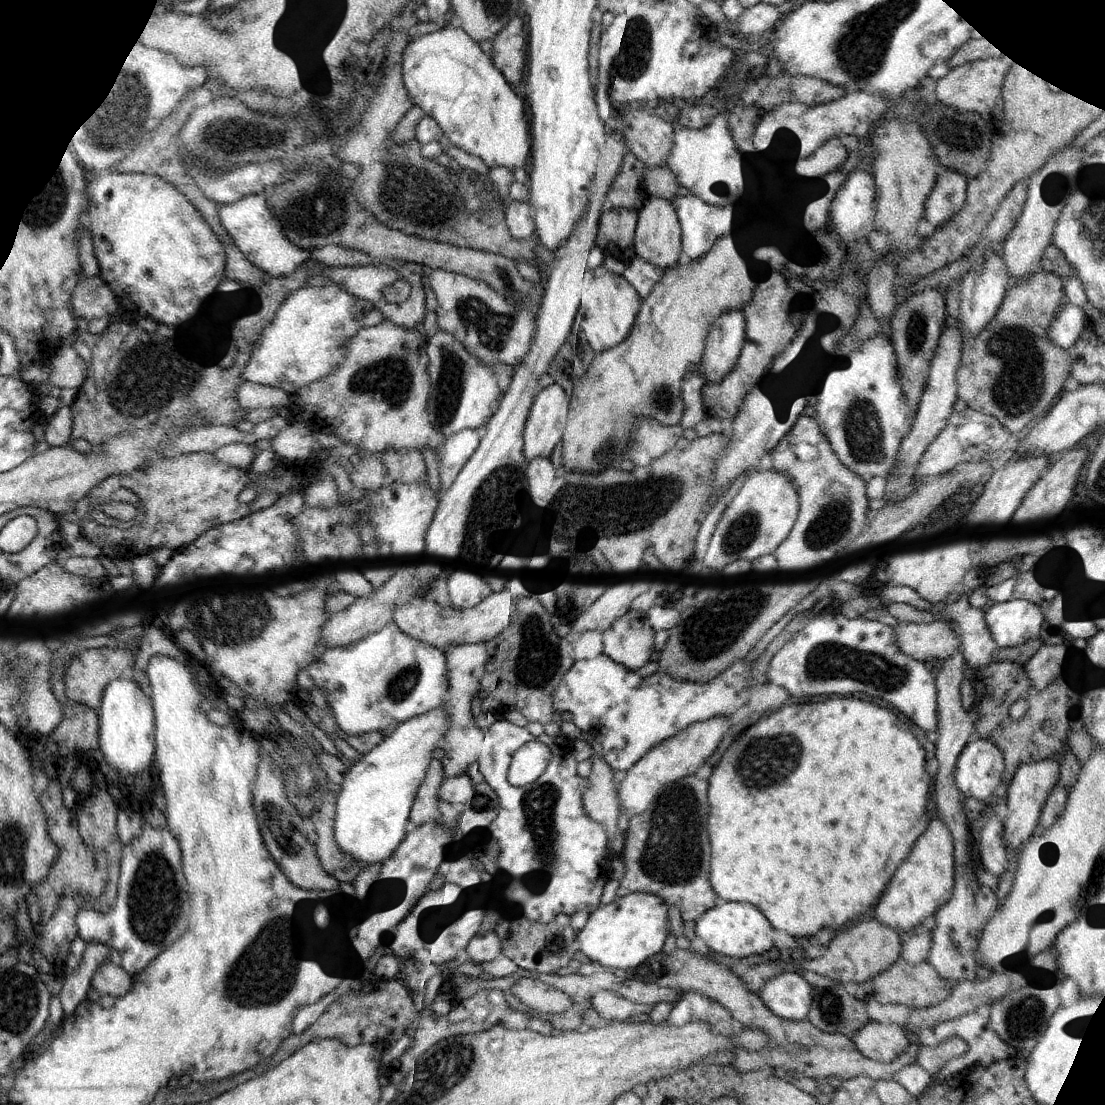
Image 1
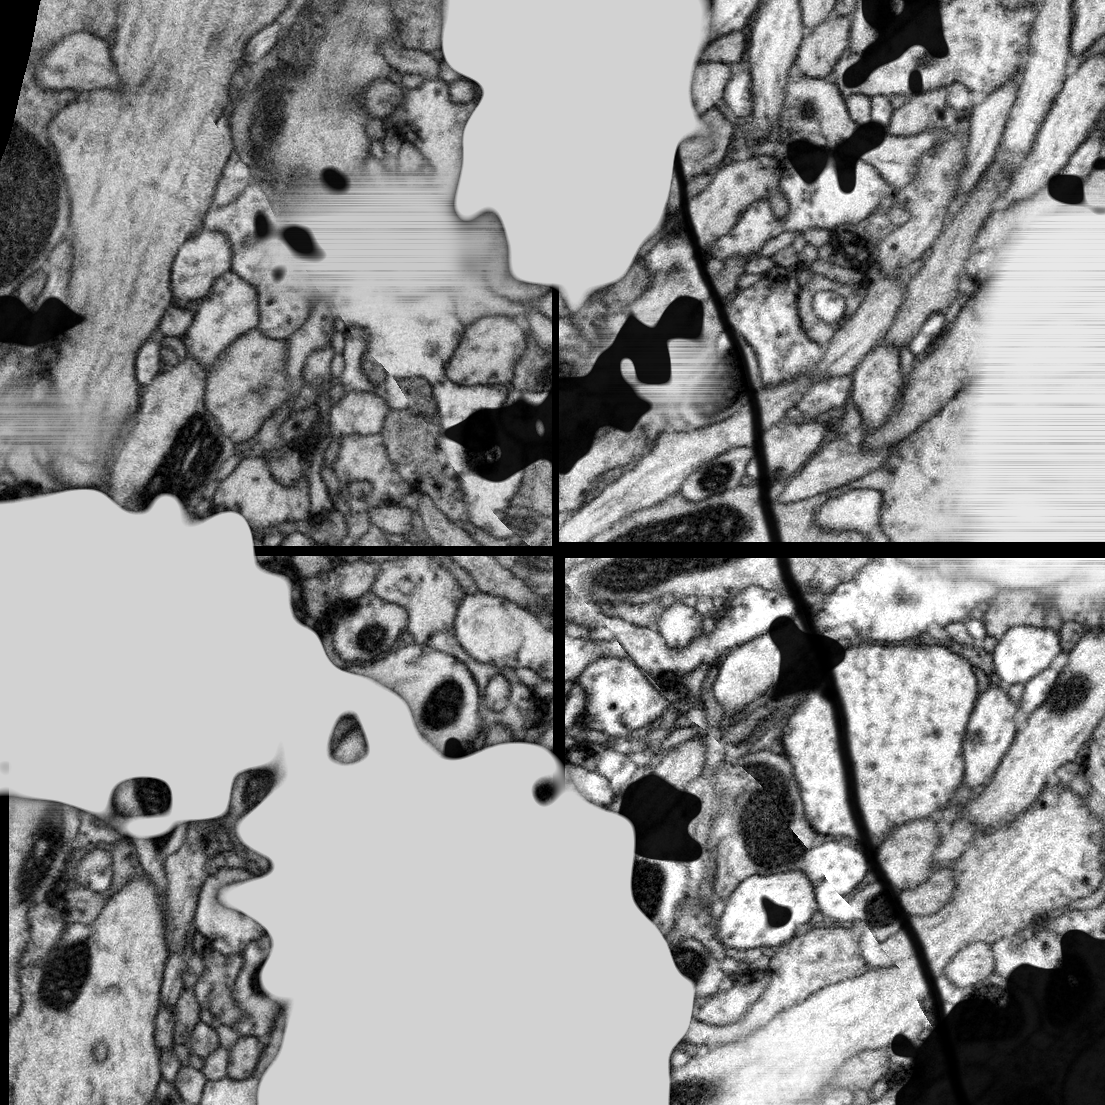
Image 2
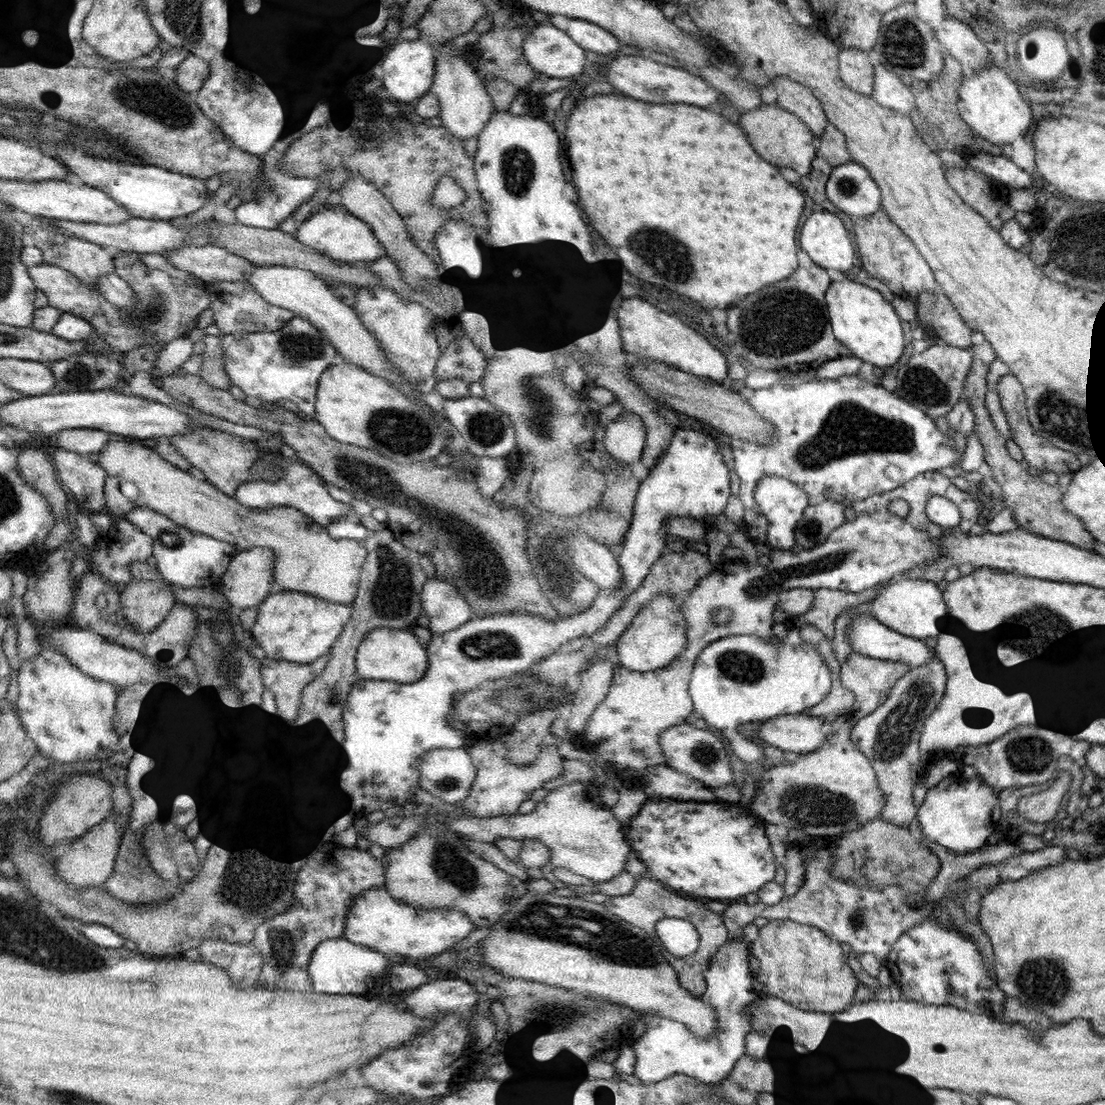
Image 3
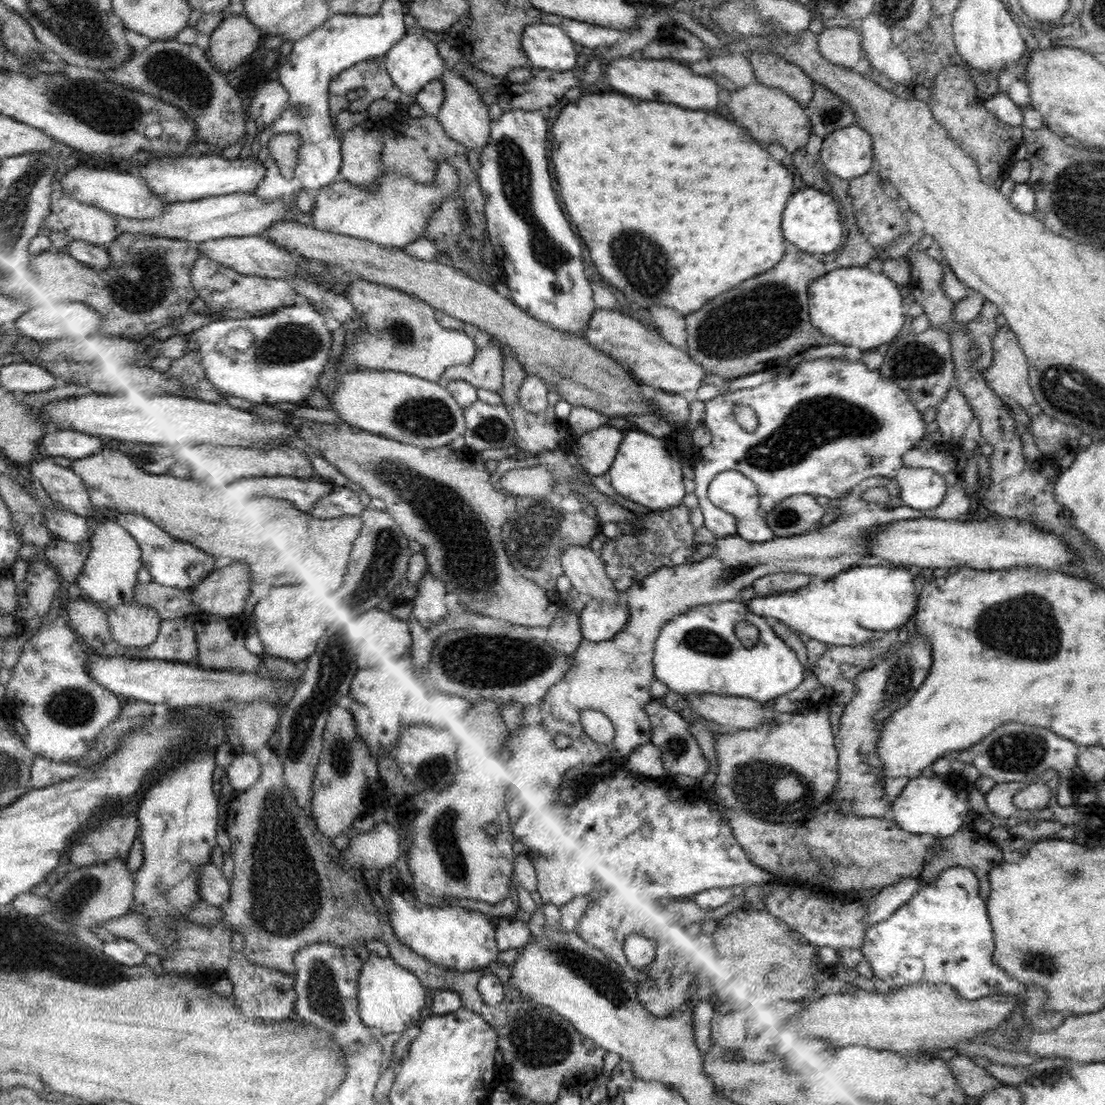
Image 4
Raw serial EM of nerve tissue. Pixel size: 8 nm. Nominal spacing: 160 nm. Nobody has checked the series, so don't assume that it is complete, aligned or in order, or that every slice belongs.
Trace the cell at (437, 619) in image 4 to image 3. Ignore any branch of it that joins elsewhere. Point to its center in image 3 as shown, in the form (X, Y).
(445, 605)

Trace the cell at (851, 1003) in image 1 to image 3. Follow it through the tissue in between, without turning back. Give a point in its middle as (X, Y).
(832, 148)

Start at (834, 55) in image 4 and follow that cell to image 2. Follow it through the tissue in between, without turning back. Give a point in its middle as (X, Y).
(968, 966)

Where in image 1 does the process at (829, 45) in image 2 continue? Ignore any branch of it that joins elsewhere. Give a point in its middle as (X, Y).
(949, 189)

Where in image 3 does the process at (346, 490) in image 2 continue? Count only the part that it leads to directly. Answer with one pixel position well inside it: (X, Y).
(502, 784)

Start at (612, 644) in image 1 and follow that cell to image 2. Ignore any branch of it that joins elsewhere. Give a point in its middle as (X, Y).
(681, 623)

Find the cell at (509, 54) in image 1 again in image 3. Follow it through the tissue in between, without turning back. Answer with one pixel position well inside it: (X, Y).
(77, 806)

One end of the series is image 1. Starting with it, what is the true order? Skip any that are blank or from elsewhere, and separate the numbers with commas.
1, 4, 3, 2

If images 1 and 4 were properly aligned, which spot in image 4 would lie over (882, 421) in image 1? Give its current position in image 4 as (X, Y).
(253, 348)

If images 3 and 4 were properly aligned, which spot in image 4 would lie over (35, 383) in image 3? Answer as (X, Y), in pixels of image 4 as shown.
(22, 387)

